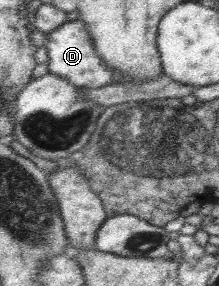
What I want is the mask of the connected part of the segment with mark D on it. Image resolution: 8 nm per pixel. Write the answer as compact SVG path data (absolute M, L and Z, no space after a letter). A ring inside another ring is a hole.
M71 17L63 25L53 29L48 34L47 55L49 56L47 69L48 73L53 75L61 75L61 79L67 79L69 83L73 83L79 88L98 88L119 83L119 73L111 71L97 55L93 41L89 37L89 31L85 27L85 23L78 18Z

